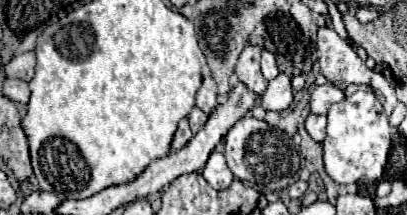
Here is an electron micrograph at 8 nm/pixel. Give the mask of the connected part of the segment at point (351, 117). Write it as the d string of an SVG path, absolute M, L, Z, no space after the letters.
M355 91L341 103L331 105L327 113L327 137L323 145L323 163L327 175L341 185L375 183L385 175L391 149L391 125L383 105L371 91Z

